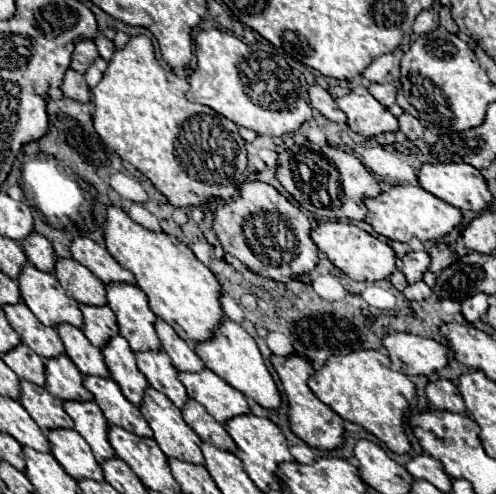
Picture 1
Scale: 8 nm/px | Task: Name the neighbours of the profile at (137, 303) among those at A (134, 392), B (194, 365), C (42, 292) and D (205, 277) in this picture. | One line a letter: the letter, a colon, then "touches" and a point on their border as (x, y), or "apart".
A: touches (127, 342)
B: touches (156, 333)
C: apart
D: touches (146, 298)

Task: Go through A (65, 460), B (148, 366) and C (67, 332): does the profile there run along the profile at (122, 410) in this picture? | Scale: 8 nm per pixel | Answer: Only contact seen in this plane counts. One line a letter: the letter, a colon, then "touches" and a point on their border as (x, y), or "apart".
A: apart
B: apart
C: touches (96, 375)

